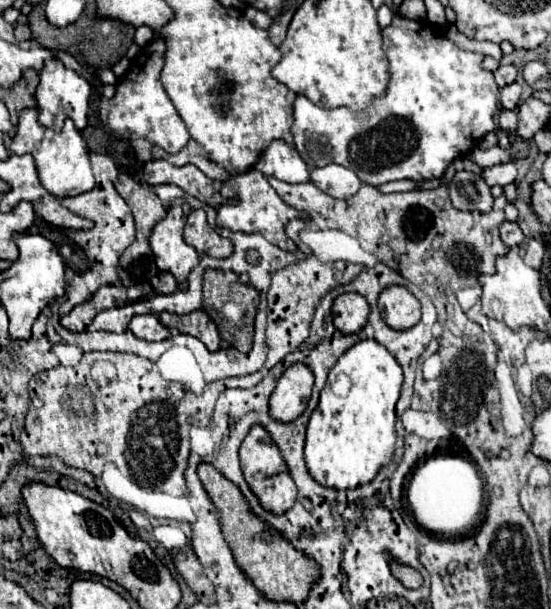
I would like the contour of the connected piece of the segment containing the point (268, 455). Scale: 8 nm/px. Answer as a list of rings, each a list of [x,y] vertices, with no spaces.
[[[255,425],[249,431],[249,435],[243,439],[241,449],[239,449],[239,461],[241,461],[243,477],[249,485],[249,489],[257,495],[257,499],[265,511],[275,513],[275,515],[283,515],[287,509],[293,507],[293,503],[297,499],[295,483],[293,483],[291,475],[287,475],[287,465],[283,463],[279,449],[275,447],[275,443],[271,443],[271,437],[267,435],[267,431],[263,427]]]

